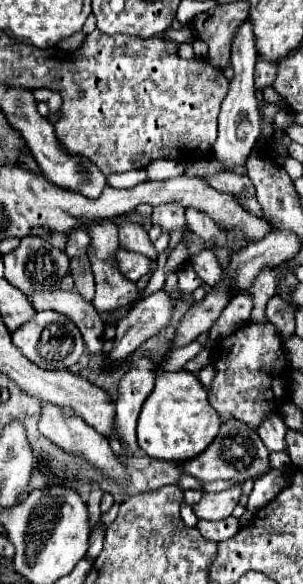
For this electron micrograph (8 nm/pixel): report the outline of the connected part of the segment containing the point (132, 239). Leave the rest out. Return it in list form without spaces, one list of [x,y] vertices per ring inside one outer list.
[[[117,217],[115,219],[117,229],[119,229],[119,243],[129,249],[129,251],[137,251],[137,253],[147,256],[152,263],[152,270],[143,276],[137,283],[137,287],[143,289],[149,282],[151,276],[157,269],[159,254],[155,250],[155,245],[149,239],[149,233],[143,229],[141,223],[137,223],[131,217]]]

